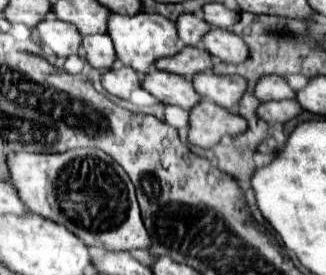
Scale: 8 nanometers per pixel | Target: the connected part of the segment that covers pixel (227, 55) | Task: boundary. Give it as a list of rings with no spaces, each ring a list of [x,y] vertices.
[[[212,28],[204,38],[202,46],[216,58],[228,64],[240,64],[244,58],[248,58],[248,46],[244,46],[244,40],[232,32]]]

